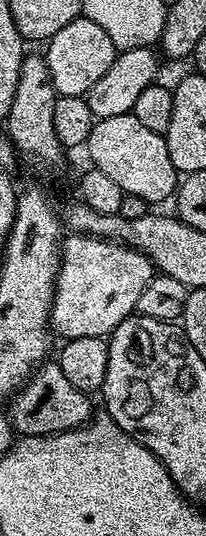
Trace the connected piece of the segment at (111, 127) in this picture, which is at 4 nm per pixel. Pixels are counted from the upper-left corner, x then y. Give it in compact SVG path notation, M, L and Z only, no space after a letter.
M131 114L97 120L90 130L87 152L91 163L102 170L102 174L114 178L124 193L142 198L149 205L156 206L159 200L171 197L178 187L178 173L174 162L170 162L170 150L166 150L164 137L154 134L154 130L146 130Z

